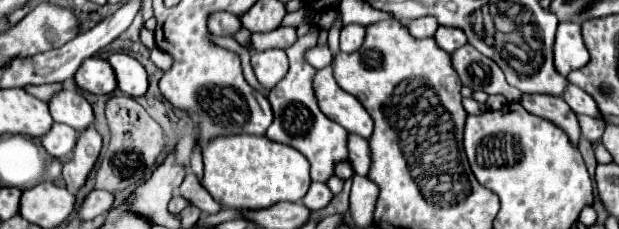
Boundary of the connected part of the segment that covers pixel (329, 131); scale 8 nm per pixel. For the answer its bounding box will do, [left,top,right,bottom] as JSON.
[266,32,346,183]

